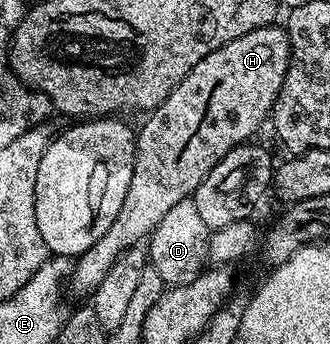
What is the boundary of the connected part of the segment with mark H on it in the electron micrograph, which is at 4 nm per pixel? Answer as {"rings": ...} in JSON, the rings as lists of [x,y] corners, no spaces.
{"rings":[[[271,26],[252,30],[241,38],[232,38],[220,50],[212,50],[208,58],[196,62],[186,77],[174,87],[172,94],[164,98],[159,108],[153,109],[150,116],[136,132],[134,146],[134,169],[132,182],[128,182],[128,194],[124,194],[124,206],[120,206],[120,214],[112,226],[89,250],[73,261],[68,277],[68,288],[78,296],[89,297],[104,282],[104,274],[112,270],[116,258],[122,252],[141,245],[160,226],[160,218],[176,206],[176,202],[188,200],[208,178],[211,170],[221,162],[224,154],[228,154],[237,144],[247,143],[250,136],[262,123],[267,123],[273,113],[274,103],[278,97],[280,86],[284,86],[284,74],[290,61],[290,39],[285,27]]]}

